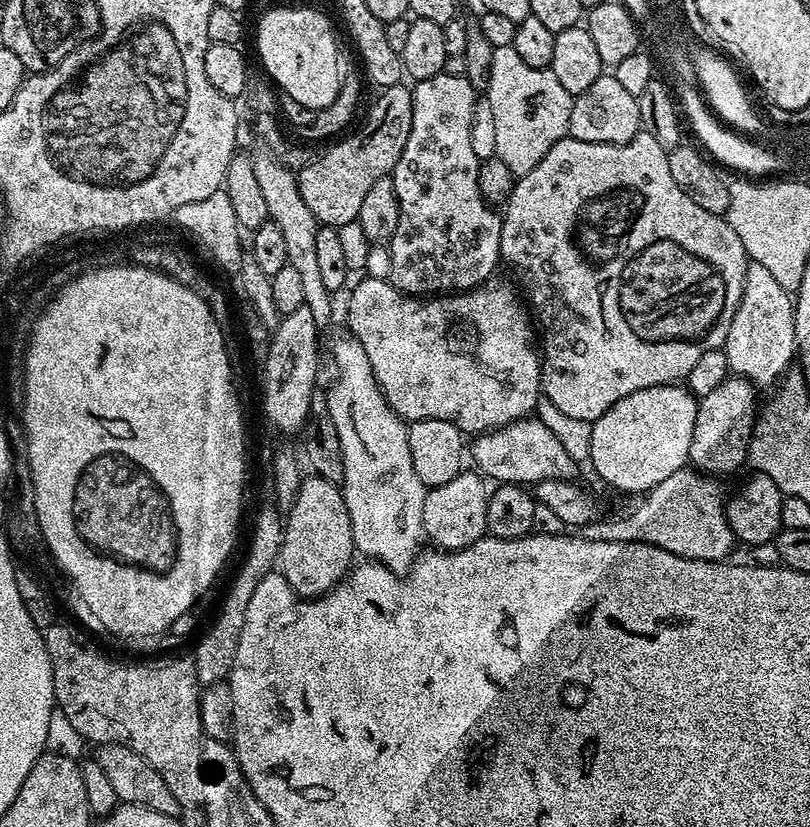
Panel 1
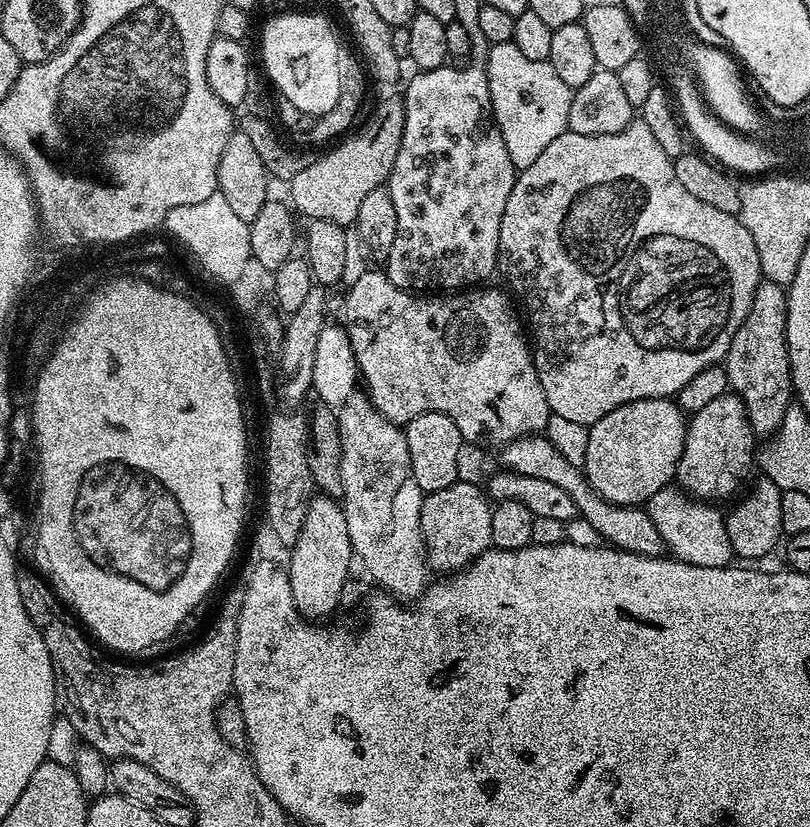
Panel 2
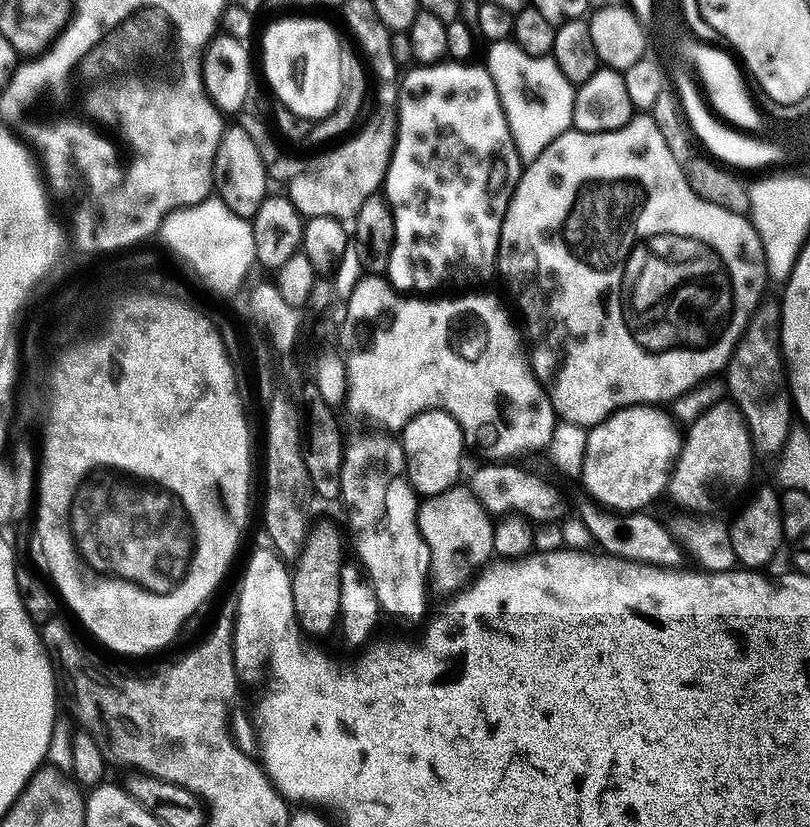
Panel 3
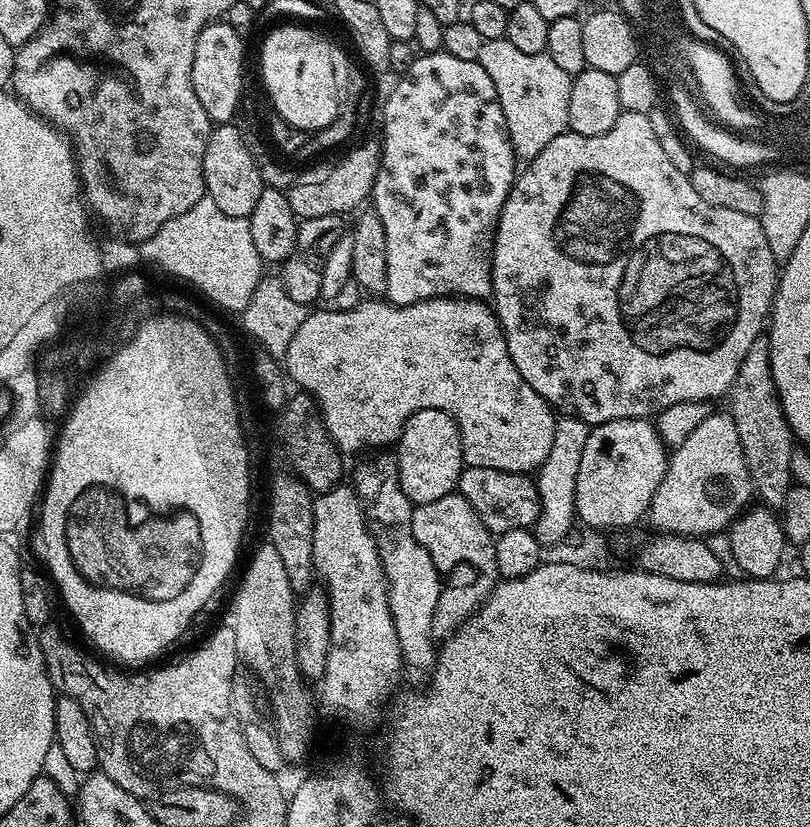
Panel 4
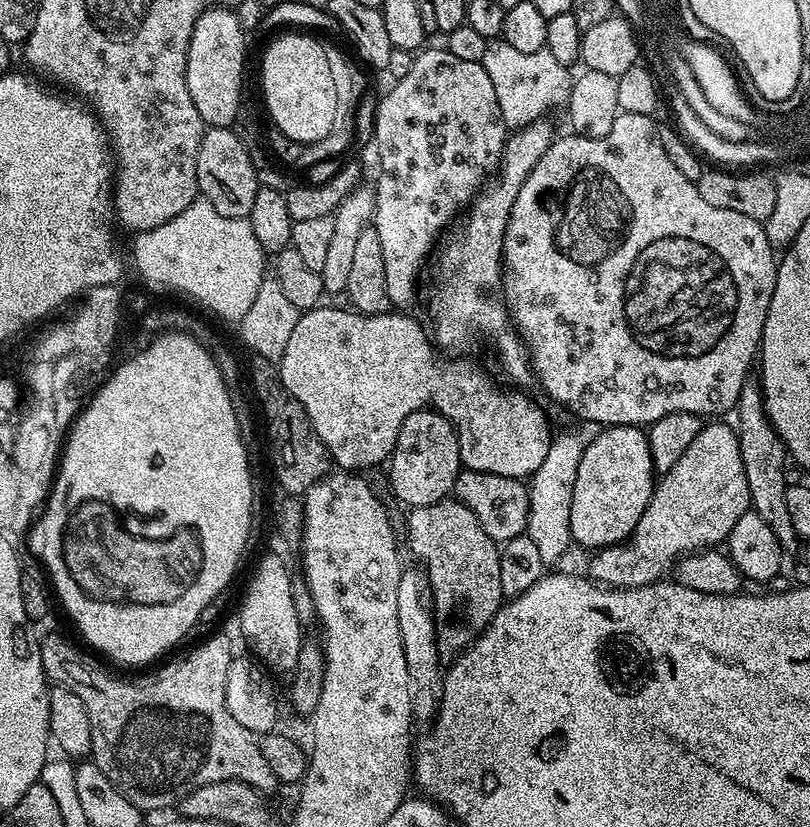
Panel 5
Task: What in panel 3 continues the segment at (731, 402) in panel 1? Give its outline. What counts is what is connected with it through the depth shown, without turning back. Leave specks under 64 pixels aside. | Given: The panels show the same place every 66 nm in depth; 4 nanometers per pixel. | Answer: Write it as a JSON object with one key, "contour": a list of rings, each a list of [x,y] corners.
{"contour":[[[731,402],[710,406],[706,414],[691,421],[687,428],[676,462],[672,465],[672,477],[668,480],[666,492],[685,513],[712,514],[716,512],[715,508],[734,499],[747,486],[752,476],[752,440],[742,414]]]}

